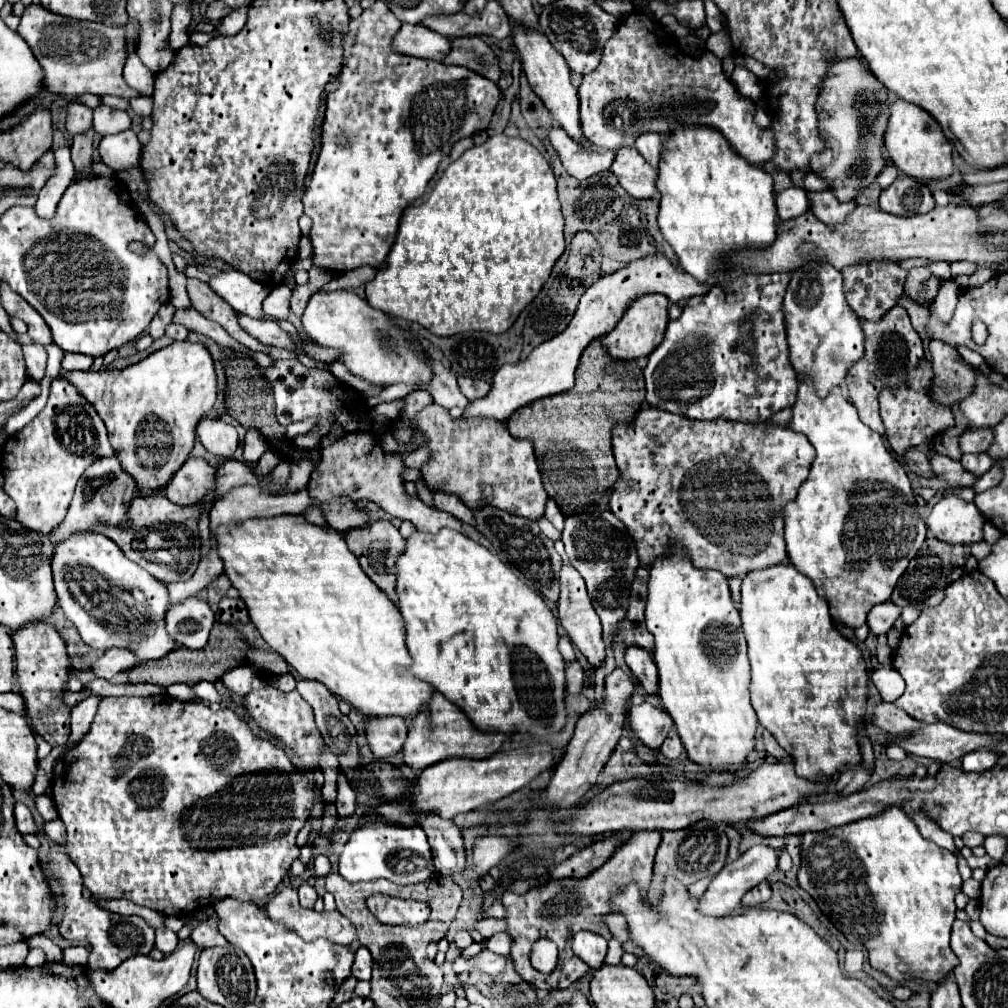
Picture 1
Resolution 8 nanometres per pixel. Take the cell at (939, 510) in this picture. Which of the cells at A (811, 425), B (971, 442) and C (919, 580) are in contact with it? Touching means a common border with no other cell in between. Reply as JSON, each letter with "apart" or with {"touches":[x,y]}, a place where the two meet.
{"A":{"touches":[926,527]},"B":"apart","C":{"touches":[946,541]}}

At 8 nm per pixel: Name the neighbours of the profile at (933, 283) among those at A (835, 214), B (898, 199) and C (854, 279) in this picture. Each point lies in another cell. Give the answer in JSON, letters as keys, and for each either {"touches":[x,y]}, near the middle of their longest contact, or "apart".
{"A":"apart","B":"apart","C":{"touches":[904,282]}}

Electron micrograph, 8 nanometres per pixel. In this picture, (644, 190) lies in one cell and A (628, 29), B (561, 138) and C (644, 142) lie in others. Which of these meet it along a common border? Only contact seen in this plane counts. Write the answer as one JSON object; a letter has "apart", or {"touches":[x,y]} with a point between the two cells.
{"A":{"touches":[624,146]},"B":{"touches":[613,161]},"C":{"touches":[644,157]}}

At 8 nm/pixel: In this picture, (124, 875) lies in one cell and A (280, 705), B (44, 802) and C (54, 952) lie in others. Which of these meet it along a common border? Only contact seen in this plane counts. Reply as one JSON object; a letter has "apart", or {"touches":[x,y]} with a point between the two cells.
{"A":{"touches":[280,745]},"B":{"touches":[56,807]},"C":"apart"}

